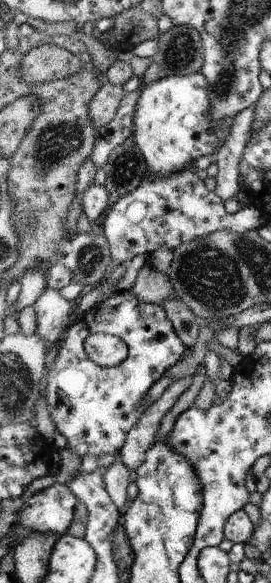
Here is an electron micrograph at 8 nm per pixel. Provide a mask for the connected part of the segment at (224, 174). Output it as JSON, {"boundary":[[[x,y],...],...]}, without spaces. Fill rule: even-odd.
{"boundary":[[[255,105],[242,110],[234,118],[231,132],[225,140],[225,144],[219,148],[219,152],[213,156],[217,159],[218,172],[215,176],[217,181],[214,193],[225,200],[233,200],[239,192],[239,163],[248,143],[251,128],[255,120]]]}

